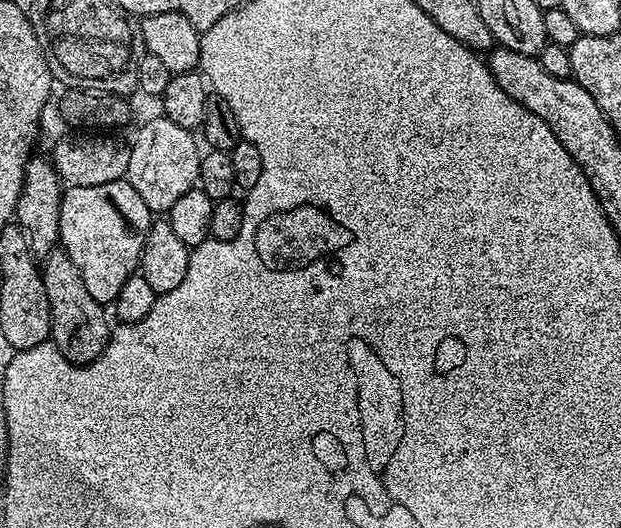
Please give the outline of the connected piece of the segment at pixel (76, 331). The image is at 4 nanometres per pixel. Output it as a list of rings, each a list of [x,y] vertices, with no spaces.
[[[57,246],[53,248],[50,255],[43,257],[40,277],[46,286],[46,298],[50,302],[50,322],[52,323],[51,343],[56,345],[56,349],[69,360],[71,364],[89,364],[94,358],[102,354],[102,350],[108,344],[110,335],[110,323],[105,305],[98,302],[98,298],[90,295],[90,290],[86,290],[86,282],[82,278],[82,273],[78,266],[70,259],[70,254],[66,254],[64,249]]]

